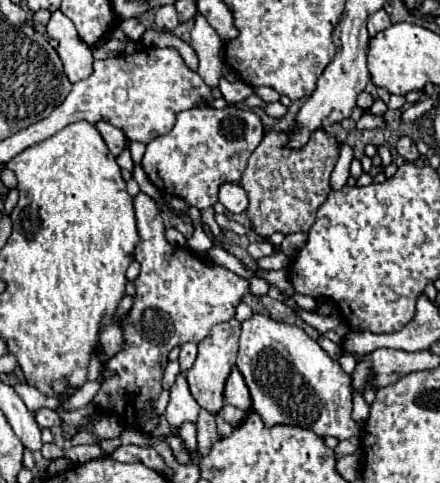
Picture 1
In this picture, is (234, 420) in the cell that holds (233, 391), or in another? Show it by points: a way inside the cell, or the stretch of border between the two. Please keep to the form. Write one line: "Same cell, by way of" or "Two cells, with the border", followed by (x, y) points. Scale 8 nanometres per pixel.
Two cells, with the border (225, 404), (233, 405), (234, 407), (237, 407), (238, 409), (245, 411), (247, 414)

